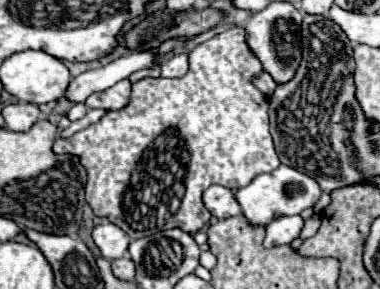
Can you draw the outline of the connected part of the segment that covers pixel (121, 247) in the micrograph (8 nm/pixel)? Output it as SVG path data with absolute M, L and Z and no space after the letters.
M104 221L98 227L94 227L92 239L98 245L102 257L106 257L110 261L124 257L128 251L128 245L132 241L118 225L114 225L110 221Z

